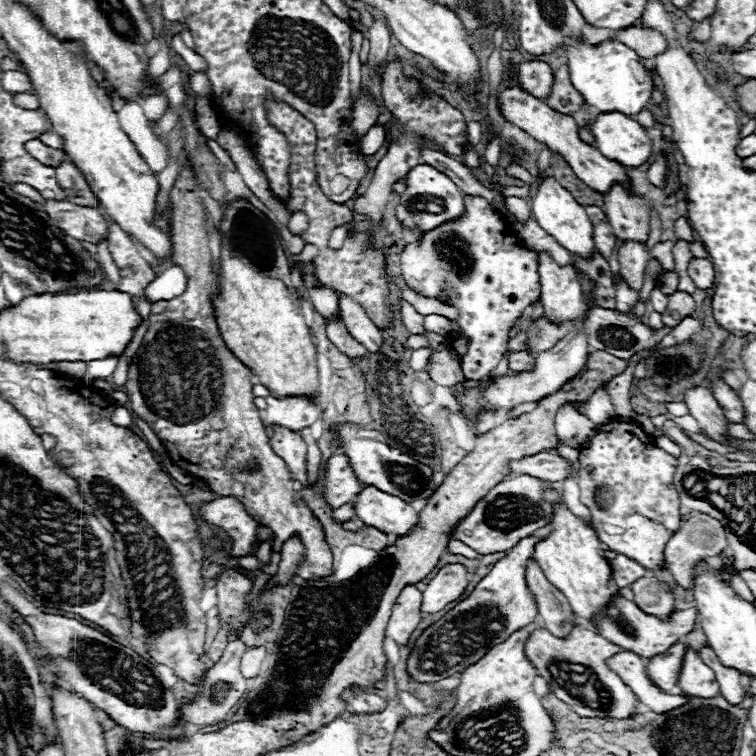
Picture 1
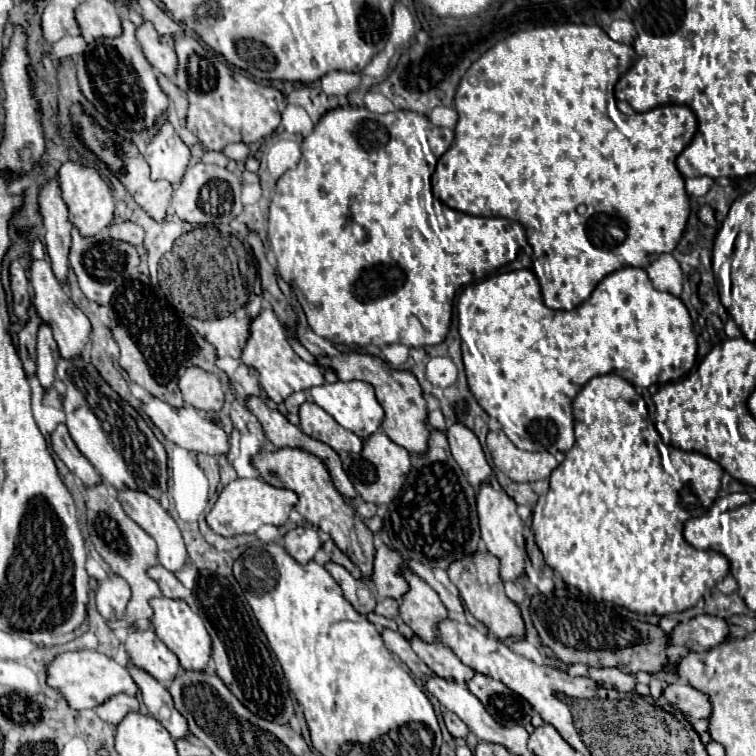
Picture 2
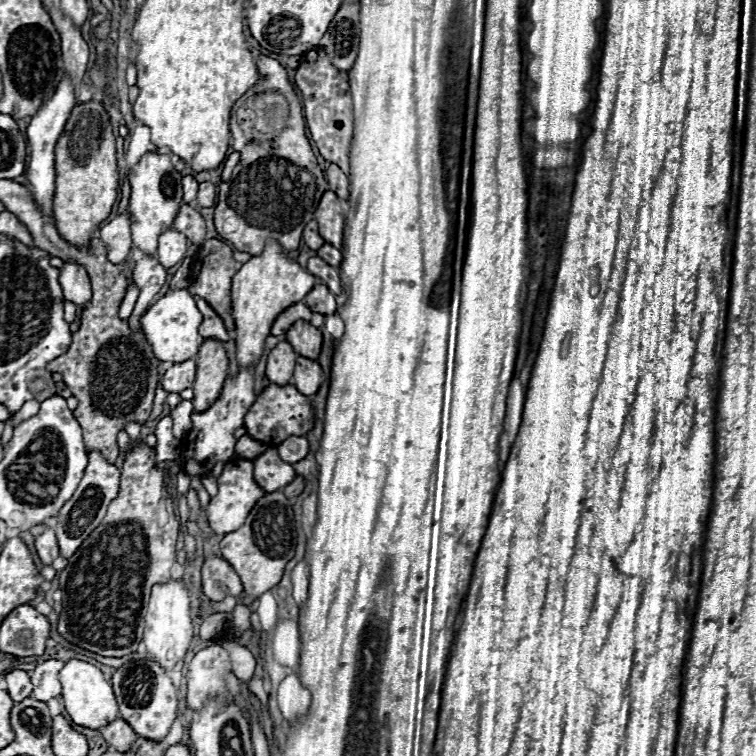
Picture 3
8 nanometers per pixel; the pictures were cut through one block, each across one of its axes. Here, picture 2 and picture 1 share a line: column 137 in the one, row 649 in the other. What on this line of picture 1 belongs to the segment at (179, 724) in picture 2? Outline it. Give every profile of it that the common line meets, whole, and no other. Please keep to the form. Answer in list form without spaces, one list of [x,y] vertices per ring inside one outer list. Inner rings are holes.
[[[674,644],[664,654],[650,658],[646,664],[648,678],[652,678],[652,682],[656,682],[660,690],[674,688],[678,682],[682,658],[684,658],[684,644]]]

